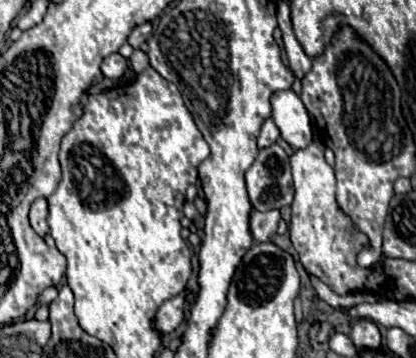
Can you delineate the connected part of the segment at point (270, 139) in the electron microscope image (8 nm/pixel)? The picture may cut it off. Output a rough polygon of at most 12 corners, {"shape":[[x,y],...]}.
{"shape":[[267,119],[257,139],[259,149],[271,147],[279,137],[277,125]]}

